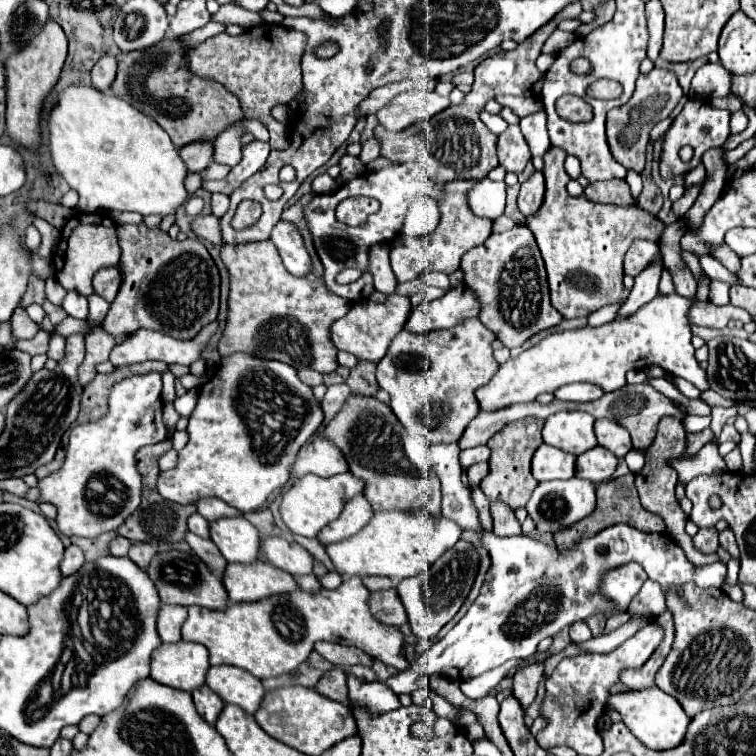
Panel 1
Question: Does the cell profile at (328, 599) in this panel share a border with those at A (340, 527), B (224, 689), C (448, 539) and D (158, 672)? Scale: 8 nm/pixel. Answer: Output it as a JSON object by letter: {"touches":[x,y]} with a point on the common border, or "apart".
{"A":"apart","B":{"touches":[239,668]},"C":{"touches":[354,575]},"D":{"touches":[202,645]}}

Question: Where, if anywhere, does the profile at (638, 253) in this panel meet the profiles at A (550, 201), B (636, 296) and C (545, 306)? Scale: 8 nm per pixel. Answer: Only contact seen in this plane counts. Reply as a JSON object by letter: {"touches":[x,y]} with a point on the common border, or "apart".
{"A":{"touches":[631,245]},"B":{"touches":[645,269]},"C":"apart"}

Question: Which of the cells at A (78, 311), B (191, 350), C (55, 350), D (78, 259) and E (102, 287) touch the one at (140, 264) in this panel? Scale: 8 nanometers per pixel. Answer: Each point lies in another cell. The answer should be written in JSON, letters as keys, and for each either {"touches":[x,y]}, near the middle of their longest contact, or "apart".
{"A":{"touches":[77,318]},"B":{"touches":[171,335]},"C":{"touches":[59,333]},"D":{"touches":[118,244]},"E":{"touches":[120,283]}}

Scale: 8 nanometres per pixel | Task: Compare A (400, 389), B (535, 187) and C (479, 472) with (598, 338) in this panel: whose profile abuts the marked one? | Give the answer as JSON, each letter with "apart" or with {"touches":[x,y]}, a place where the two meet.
{"A":{"touches":[483,385]},"B":"apart","C":"apart"}

